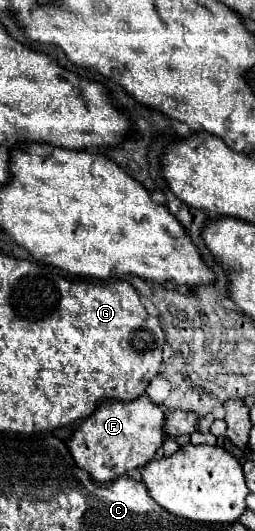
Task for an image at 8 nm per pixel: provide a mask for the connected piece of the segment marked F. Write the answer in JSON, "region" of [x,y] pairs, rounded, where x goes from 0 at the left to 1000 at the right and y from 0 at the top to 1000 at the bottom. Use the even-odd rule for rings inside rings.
{"region":[[[569,744],[522,755],[412,755],[349,782],[271,823],[263,842],[294,876],[357,895],[380,910],[435,910],[498,887],[553,883],[584,872],[631,842],[639,819],[639,770],[592,759]]]}

